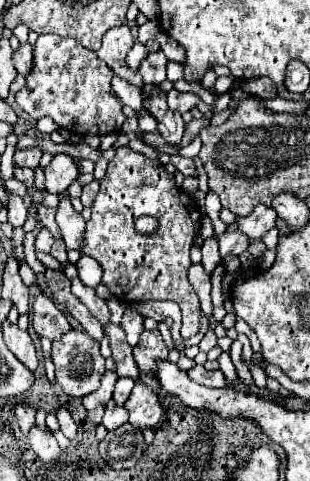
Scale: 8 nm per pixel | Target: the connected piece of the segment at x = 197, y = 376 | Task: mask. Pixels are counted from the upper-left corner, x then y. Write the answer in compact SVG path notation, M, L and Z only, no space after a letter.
M195 366L193 370L189 370L189 378L207 388L225 388L227 386L227 380L221 370L205 370L203 366Z

